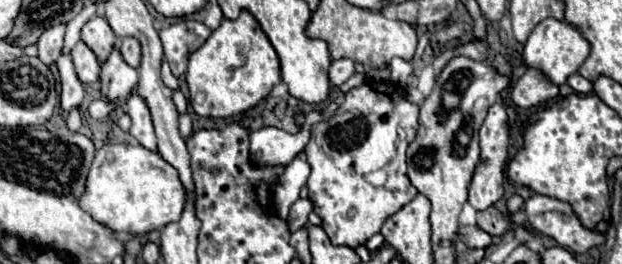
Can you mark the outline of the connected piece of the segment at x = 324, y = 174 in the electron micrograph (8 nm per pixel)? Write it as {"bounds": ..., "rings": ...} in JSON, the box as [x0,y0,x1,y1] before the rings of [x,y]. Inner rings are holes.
{"bounds":[305,84,419,248],"rings":[[[363,84],[347,92],[345,102],[339,110],[327,120],[329,130],[311,130],[311,142],[305,146],[305,156],[311,166],[311,174],[307,178],[309,200],[313,202],[313,212],[321,218],[321,228],[327,232],[333,244],[357,248],[365,244],[373,234],[377,234],[383,222],[393,216],[399,208],[411,202],[419,192],[407,178],[407,164],[405,164],[405,150],[415,140],[417,134],[417,118],[419,106],[405,100],[403,90],[395,84]],[[373,170],[387,170],[387,180],[383,186],[373,186],[365,180],[367,172]]]}

